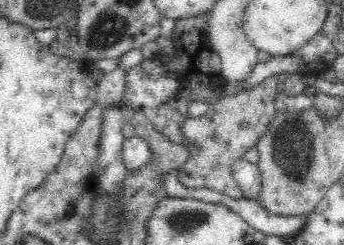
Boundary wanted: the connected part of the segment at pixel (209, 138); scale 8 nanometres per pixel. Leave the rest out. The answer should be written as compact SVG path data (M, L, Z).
M277 75L269 76L262 82L247 89L242 89L236 94L220 96L208 110L199 117L188 117L180 129L186 141L194 141L198 150L190 155L176 171L178 182L187 188L206 187L222 194L240 200L243 198L242 189L231 175L233 160L242 158L244 152L255 146L257 138L266 130L268 119L277 111L274 99L279 93L280 80Z

